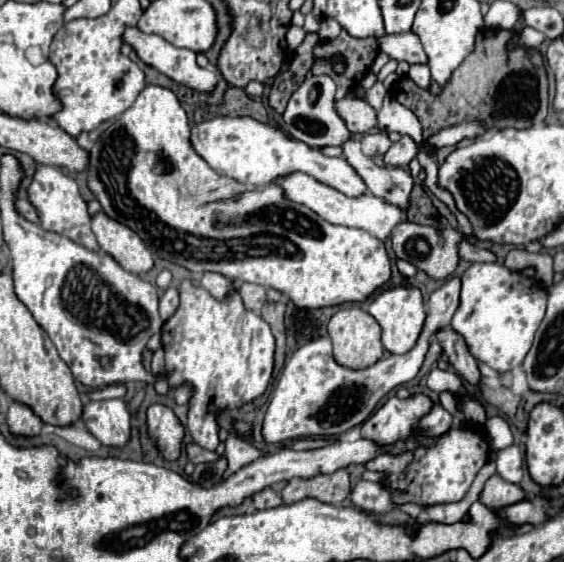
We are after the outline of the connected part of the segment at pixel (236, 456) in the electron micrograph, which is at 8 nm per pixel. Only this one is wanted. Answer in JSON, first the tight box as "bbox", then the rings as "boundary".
{"bbox":[225,436,263,476],"boundary":[[[229,436],[229,438],[225,440],[225,452],[227,452],[225,456],[227,456],[227,460],[229,460],[229,468],[227,468],[225,476],[237,472],[237,470],[243,468],[245,464],[249,464],[249,462],[257,460],[259,456],[263,456],[261,450],[257,450],[257,448],[251,446],[249,442],[241,440],[239,436]]]}

